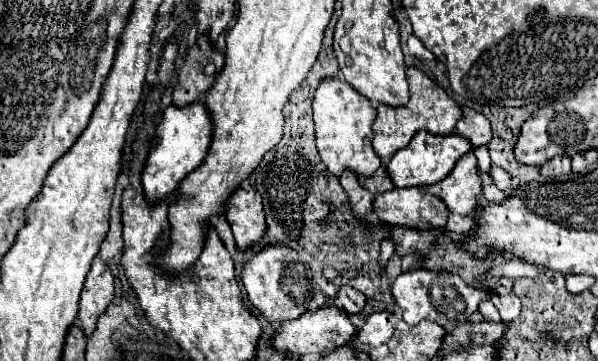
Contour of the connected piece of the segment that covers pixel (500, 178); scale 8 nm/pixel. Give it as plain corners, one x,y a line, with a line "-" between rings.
493,164
493,168
491,168
491,178
493,178
495,186
497,186
497,188
501,188
503,192
513,192
513,190
515,190
515,186
511,184
513,176
511,176
511,174
507,174
505,170
501,170
501,168
499,168
499,166
495,166
495,164

